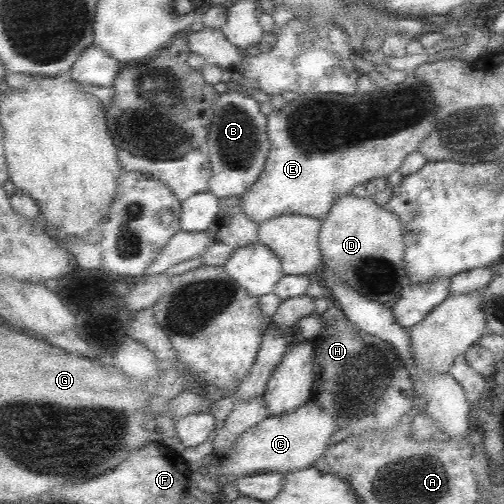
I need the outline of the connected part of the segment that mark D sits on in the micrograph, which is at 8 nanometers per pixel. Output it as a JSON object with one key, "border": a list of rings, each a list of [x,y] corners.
{"border":[[[350,193],[336,200],[328,216],[321,221],[317,239],[322,255],[322,266],[335,276],[337,282],[368,297],[368,300],[375,300],[386,308],[391,308],[400,298],[401,290],[410,284],[405,271],[405,242],[399,218],[388,209],[375,204],[370,196],[360,197]]]}

